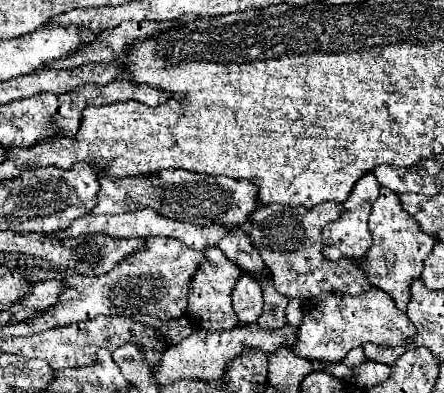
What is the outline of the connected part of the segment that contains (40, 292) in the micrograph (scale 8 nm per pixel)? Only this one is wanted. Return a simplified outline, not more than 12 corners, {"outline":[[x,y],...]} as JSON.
{"outline":[[65,281],[35,283],[19,305],[49,309],[67,289]]}

